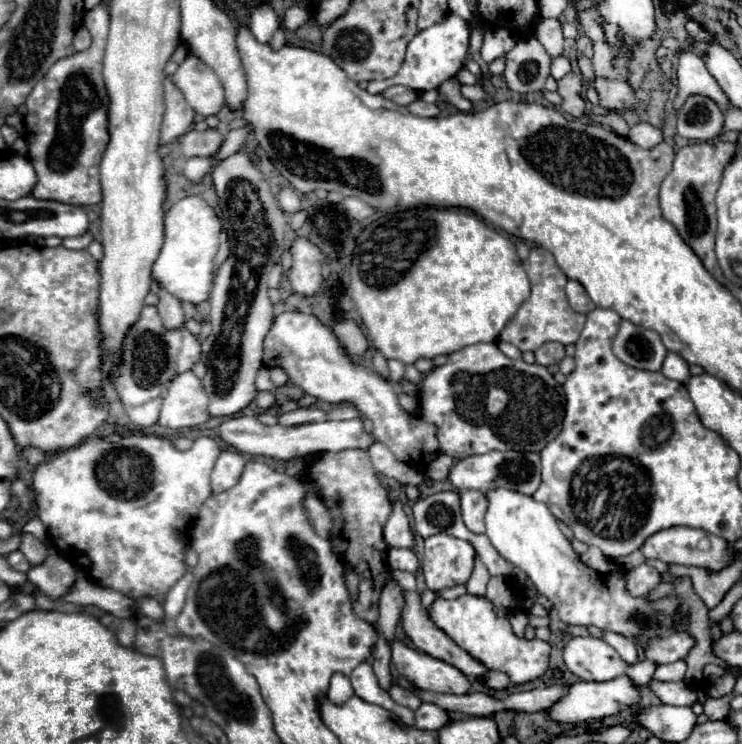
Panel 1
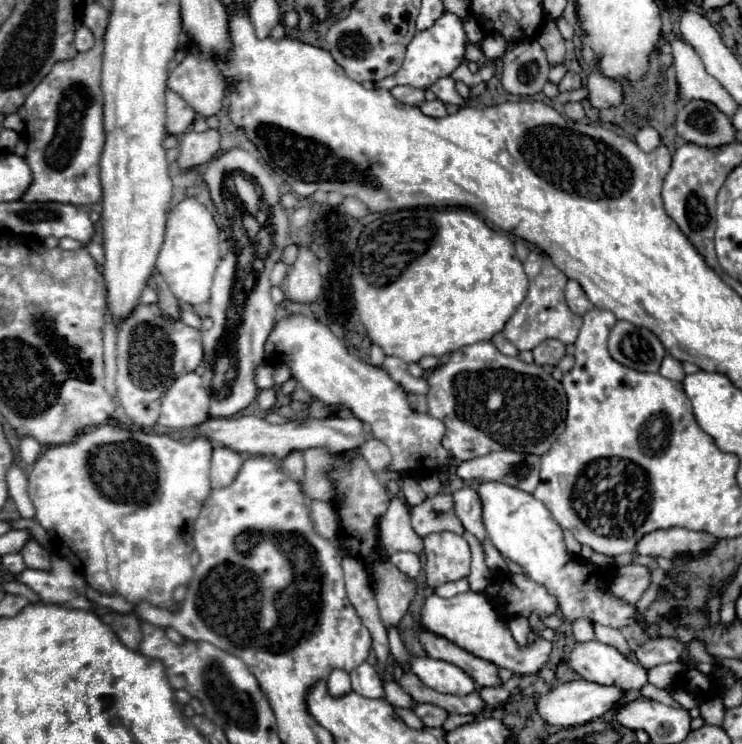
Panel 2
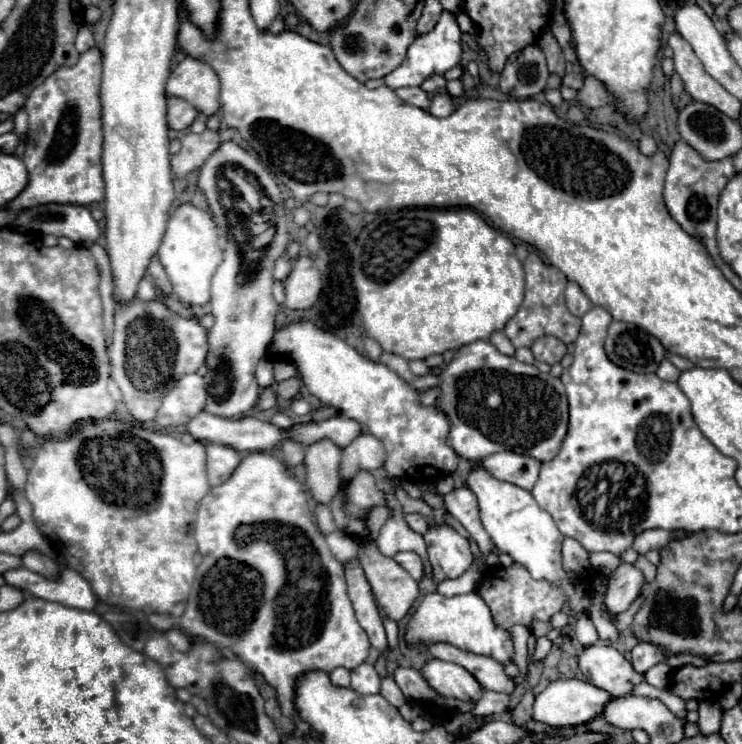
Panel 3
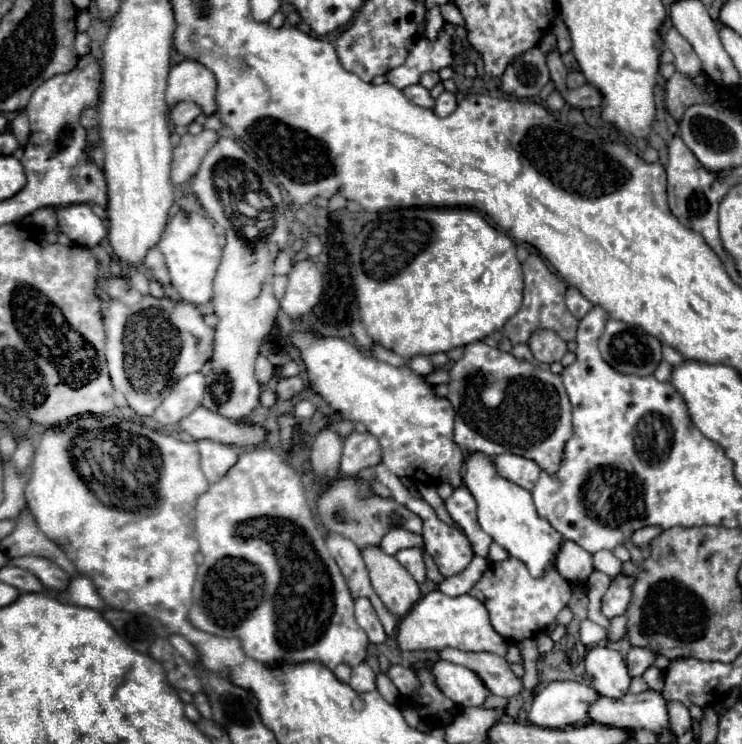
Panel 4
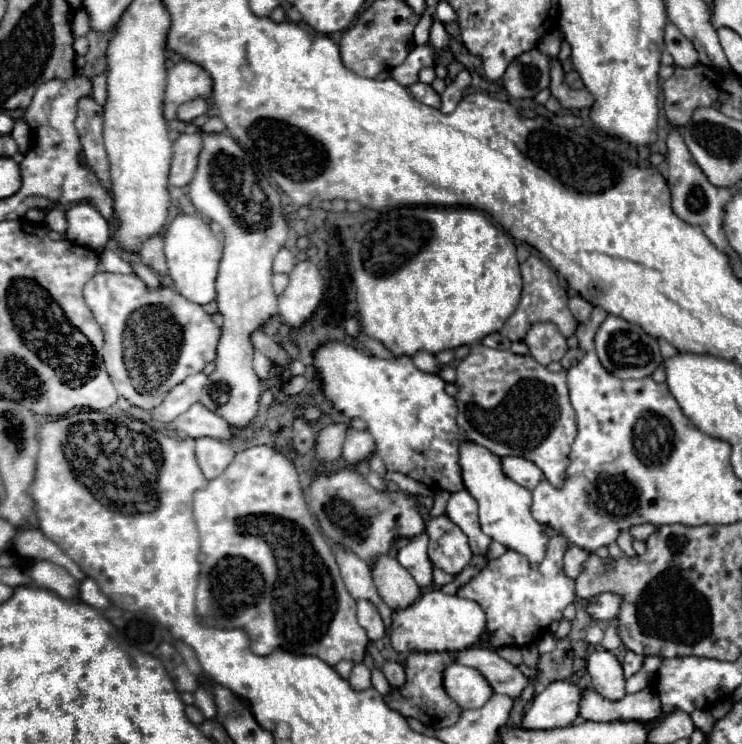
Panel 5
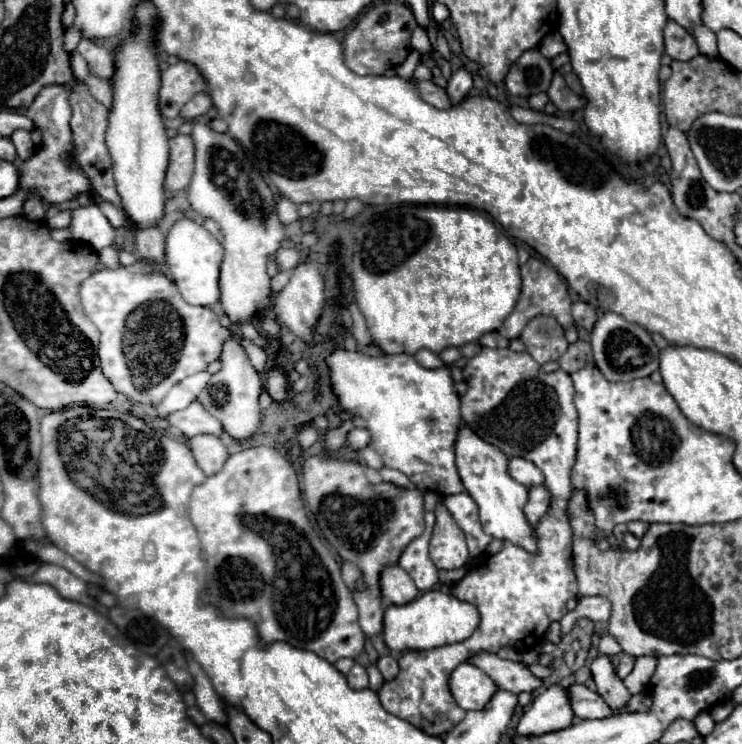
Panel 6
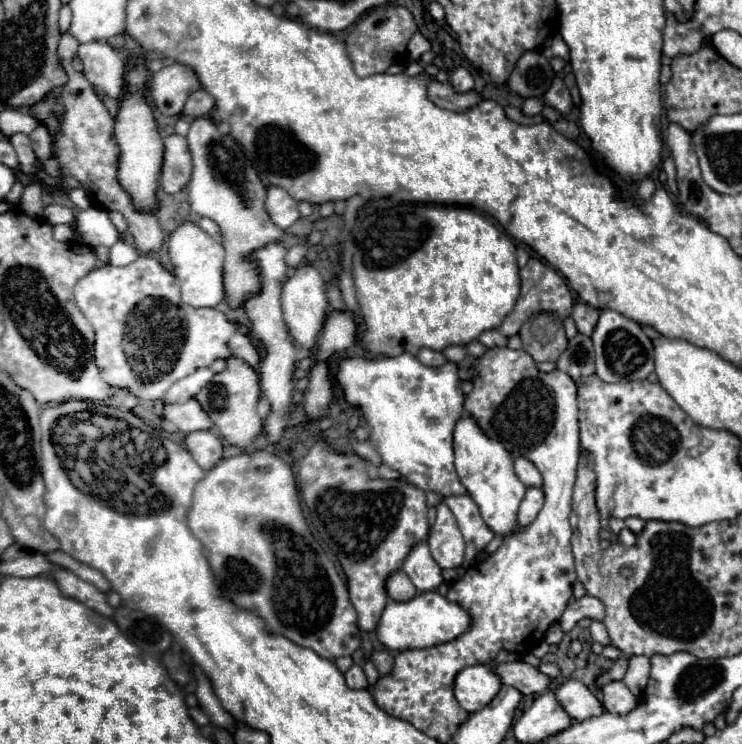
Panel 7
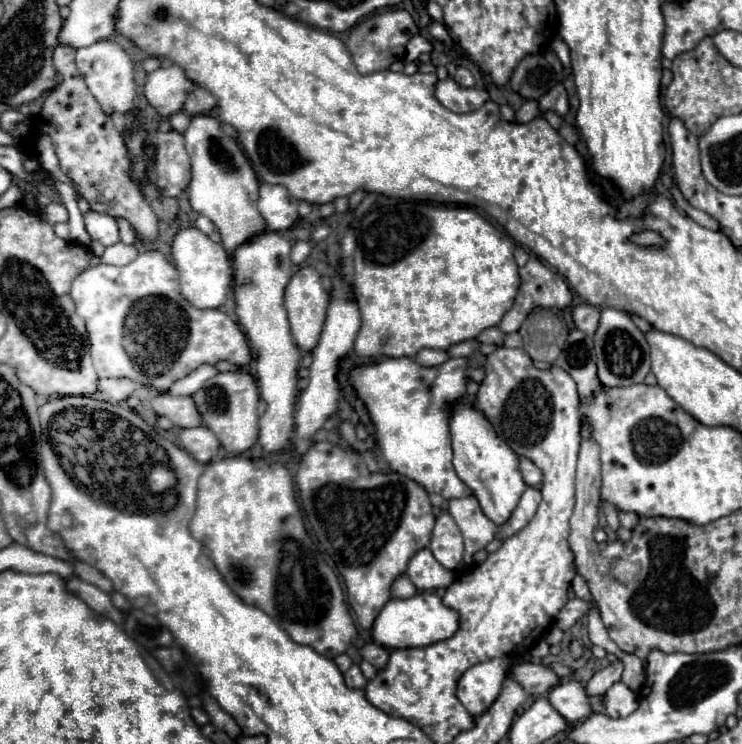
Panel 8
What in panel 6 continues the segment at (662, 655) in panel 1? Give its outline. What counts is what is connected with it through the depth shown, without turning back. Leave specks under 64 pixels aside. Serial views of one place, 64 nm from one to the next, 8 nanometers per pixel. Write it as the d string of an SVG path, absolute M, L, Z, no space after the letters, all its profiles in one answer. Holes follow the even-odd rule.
M624 654L624 656L620 658L618 666L616 666L616 672L618 672L618 676L620 676L620 678L626 678L626 676L632 672L632 668L634 668L634 662L636 662L636 658L634 658L634 656L630 656L630 654Z

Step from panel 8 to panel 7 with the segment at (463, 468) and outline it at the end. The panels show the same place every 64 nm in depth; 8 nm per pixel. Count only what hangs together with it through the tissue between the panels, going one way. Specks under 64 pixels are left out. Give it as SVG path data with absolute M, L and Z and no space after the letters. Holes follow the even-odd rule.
M464 416L454 428L454 454L458 478L478 504L484 524L494 534L514 534L518 530L518 506L526 494L526 486L520 484L520 480L516 480L516 472L512 472L514 460L510 452L502 444L496 444L496 440L488 440L488 436L484 436L484 432Z

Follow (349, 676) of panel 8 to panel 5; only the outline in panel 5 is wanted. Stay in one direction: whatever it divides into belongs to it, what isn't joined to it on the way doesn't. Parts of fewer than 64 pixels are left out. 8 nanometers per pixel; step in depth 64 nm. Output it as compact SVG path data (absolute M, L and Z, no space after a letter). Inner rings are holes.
M356 664L352 668L352 674L350 674L348 682L350 682L350 686L354 690L368 690L372 686L372 682L370 682L370 668L366 668L364 664Z

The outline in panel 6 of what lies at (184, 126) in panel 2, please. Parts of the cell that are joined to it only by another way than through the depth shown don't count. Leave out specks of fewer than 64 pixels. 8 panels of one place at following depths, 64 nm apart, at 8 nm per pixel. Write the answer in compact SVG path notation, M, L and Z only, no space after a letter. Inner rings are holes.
M200 92L200 94L196 94L188 104L182 106L180 116L182 116L186 122L190 122L190 120L194 120L194 118L198 118L198 116L204 116L210 108L212 108L210 96L208 96L206 92Z

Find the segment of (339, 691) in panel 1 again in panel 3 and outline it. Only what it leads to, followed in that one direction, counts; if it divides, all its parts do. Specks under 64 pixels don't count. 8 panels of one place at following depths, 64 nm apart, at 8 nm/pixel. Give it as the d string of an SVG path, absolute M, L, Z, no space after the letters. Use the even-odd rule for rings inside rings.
M336 668L336 670L330 674L330 680L332 680L334 686L348 688L348 686L350 686L350 670L346 670L346 668Z

